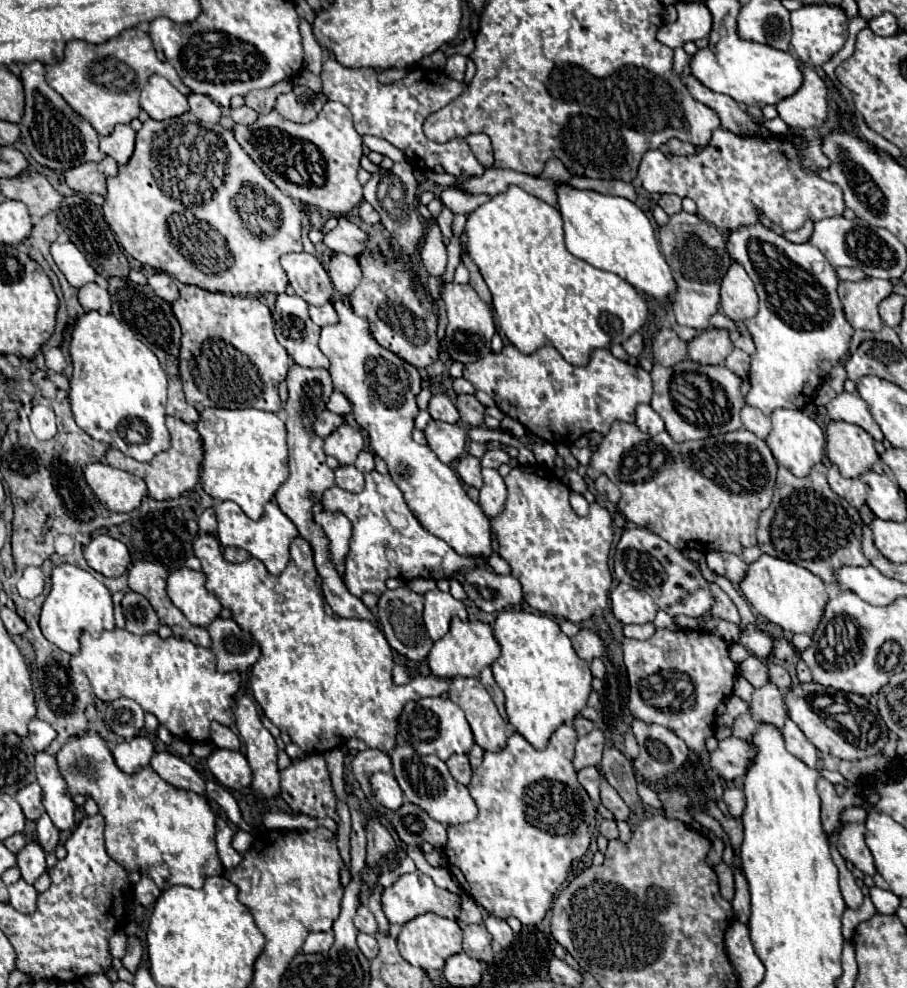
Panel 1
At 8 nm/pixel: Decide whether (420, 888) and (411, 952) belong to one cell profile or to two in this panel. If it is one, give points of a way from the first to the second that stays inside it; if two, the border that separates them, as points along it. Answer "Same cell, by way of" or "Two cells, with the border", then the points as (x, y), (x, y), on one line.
Two cells, with the border (400, 926), (417, 918), (419, 915), (430, 912), (442, 918), (457, 920)

